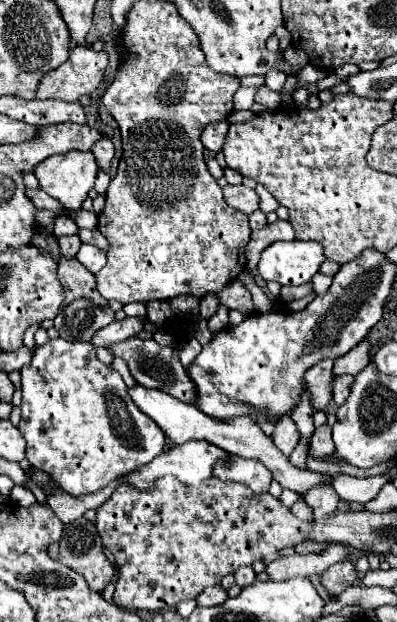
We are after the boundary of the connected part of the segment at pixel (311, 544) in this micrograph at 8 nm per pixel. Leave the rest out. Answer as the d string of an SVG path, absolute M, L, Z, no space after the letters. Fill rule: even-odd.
M303 540L301 544L295 546L295 552L299 554L309 554L309 552L323 552L329 542L315 542L315 540Z

